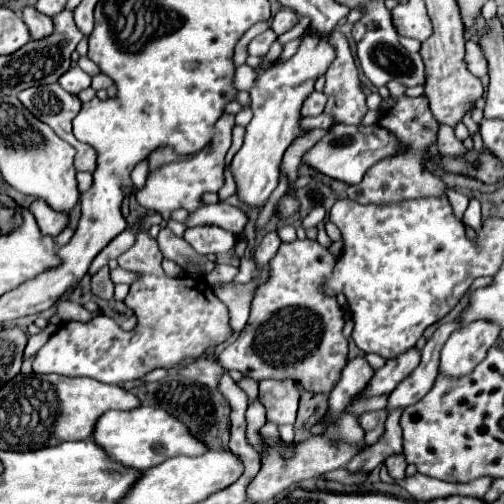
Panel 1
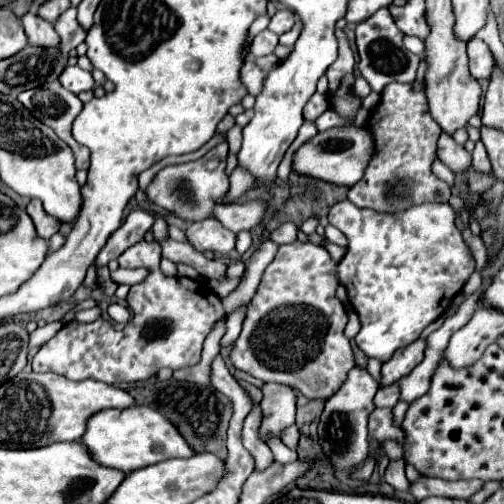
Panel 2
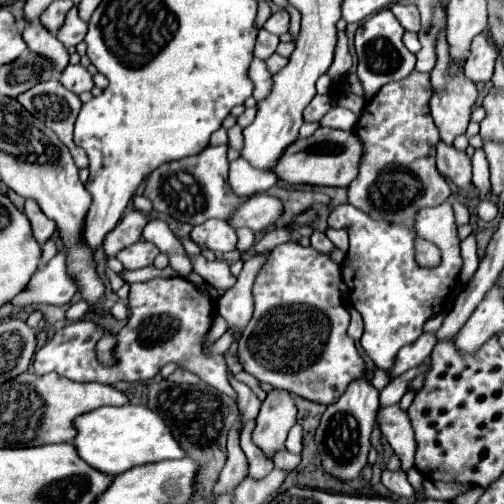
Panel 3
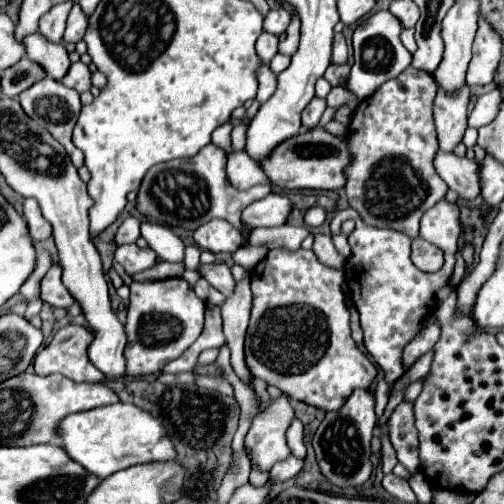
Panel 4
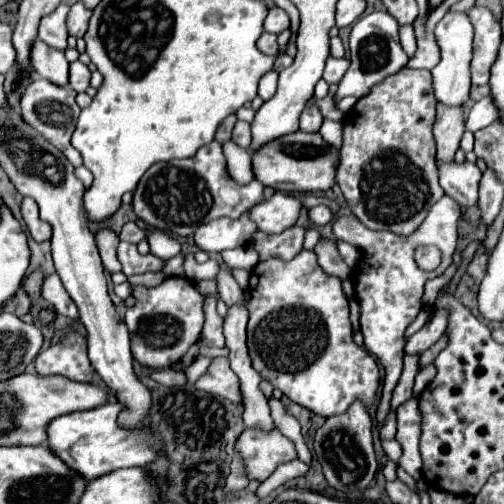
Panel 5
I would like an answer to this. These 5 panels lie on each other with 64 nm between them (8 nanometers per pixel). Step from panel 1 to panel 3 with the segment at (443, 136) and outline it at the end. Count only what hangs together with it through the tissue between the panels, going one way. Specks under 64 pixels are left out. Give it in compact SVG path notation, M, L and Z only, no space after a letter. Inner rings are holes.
M438 142L438 156L436 156L438 172L448 176L460 190L468 190L472 182L472 164L466 152L456 150L444 142Z

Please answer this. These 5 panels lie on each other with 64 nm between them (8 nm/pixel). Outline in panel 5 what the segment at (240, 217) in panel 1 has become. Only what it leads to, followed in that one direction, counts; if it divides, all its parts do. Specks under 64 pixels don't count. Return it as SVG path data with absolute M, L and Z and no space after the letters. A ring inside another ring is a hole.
M274 192L270 200L264 200L250 208L250 220L264 232L282 232L296 224L300 202L294 196Z

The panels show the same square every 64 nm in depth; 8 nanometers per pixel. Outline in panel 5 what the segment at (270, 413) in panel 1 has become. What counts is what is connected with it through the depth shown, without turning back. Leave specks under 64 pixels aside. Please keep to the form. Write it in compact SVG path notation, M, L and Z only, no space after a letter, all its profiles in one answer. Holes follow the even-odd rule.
M276 426L272 430L246 428L238 438L236 446L244 456L250 480L256 478L264 482L276 470L278 464L296 458L294 444L284 434L280 434Z

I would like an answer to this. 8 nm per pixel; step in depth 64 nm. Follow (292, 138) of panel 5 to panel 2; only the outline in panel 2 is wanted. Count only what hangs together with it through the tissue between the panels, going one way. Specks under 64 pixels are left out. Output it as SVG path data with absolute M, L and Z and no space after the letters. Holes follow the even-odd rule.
M336 126L326 132L318 132L314 138L304 142L292 156L292 170L304 176L326 180L332 184L352 186L356 184L366 170L366 164L376 152L376 142L372 142L372 132L358 126Z

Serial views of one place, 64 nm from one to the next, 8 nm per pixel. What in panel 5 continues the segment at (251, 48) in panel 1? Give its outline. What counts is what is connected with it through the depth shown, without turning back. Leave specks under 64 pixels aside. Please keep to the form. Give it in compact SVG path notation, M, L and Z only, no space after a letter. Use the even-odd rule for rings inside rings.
M264 32L264 34L258 38L256 46L258 46L258 50L260 50L262 54L266 54L266 56L276 56L276 54L278 54L278 42L276 42L276 36L274 36L274 34Z

